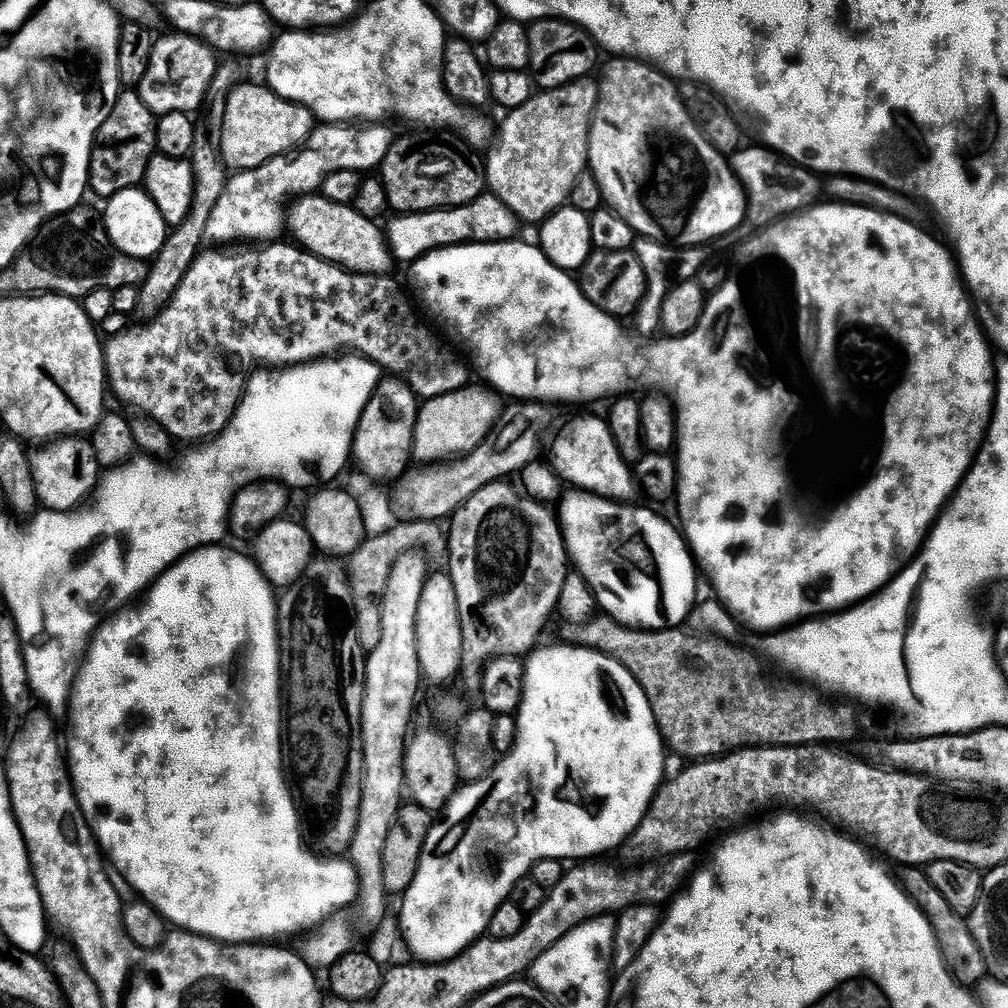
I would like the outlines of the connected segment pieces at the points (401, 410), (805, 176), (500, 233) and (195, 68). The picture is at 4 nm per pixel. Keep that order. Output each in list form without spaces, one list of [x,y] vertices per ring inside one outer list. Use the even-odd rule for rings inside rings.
[[[384,378],[376,385],[370,402],[366,402],[366,410],[362,410],[362,418],[356,427],[356,439],[354,441],[355,461],[357,458],[361,464],[359,467],[371,481],[390,480],[390,482],[394,482],[408,471],[410,461],[413,459],[412,443],[414,442],[414,430],[416,429],[416,419],[420,413],[420,406],[421,401],[405,380]]]
[[[767,146],[759,147],[741,147],[730,160],[732,171],[743,184],[748,201],[747,227],[756,228],[755,230],[763,230],[787,217],[797,215],[813,207],[821,199],[819,175],[810,174],[809,169],[785,160],[780,153],[773,152]],[[763,180],[768,188],[764,188]]]
[[[485,194],[461,208],[444,208],[440,212],[400,214],[386,228],[387,243],[397,261],[415,262],[437,248],[455,248],[457,244],[498,244],[517,239],[521,221],[496,196]]]
[[[188,34],[172,35],[169,40],[155,41],[146,78],[142,78],[138,89],[144,105],[160,118],[175,112],[194,113],[204,95],[209,95],[218,69],[217,57],[203,39]]]

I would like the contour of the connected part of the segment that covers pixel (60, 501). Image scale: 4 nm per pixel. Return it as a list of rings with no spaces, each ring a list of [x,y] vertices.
[[[56,438],[41,448],[44,448],[41,452],[32,452],[30,456],[32,483],[35,485],[37,501],[50,512],[79,509],[89,493],[97,487],[102,476],[102,469],[96,462],[91,443],[84,438]]]

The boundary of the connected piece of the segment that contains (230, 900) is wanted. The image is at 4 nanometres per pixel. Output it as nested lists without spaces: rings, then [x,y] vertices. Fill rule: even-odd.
[[[209,546],[207,548],[197,548],[194,552],[177,560],[172,567],[165,570],[162,575],[147,589],[143,597],[144,604],[137,608],[129,607],[127,610],[120,610],[115,613],[116,616],[105,619],[100,627],[96,629],[79,665],[80,677],[77,675],[74,680],[74,687],[70,693],[70,709],[72,713],[68,716],[68,744],[66,740],[66,764],[70,769],[70,779],[72,790],[75,792],[76,801],[79,804],[81,815],[87,821],[88,828],[91,829],[95,843],[99,844],[103,855],[110,861],[111,867],[128,880],[133,893],[141,892],[143,899],[151,904],[169,925],[185,932],[195,933],[198,936],[209,940],[223,942],[228,946],[244,946],[249,942],[266,942],[270,936],[282,932],[290,932],[294,928],[304,926],[315,927],[323,923],[328,917],[333,915],[336,904],[348,904],[352,900],[352,890],[350,884],[354,882],[354,872],[341,866],[339,862],[328,862],[332,864],[319,864],[312,856],[307,856],[300,849],[300,828],[302,829],[302,816],[298,811],[298,805],[290,791],[289,781],[286,779],[286,752],[282,747],[282,736],[280,740],[280,724],[282,728],[282,672],[280,676],[280,640],[278,635],[278,600],[272,593],[274,588],[269,583],[267,577],[260,570],[260,565],[251,555],[243,556],[240,552],[231,552],[225,546]]]

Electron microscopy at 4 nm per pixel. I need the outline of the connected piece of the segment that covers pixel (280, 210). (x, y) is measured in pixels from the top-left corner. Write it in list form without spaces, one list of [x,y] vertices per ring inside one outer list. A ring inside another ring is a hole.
[[[263,164],[258,168],[243,169],[227,179],[225,190],[222,196],[216,202],[214,210],[208,218],[205,230],[205,243],[209,244],[228,244],[230,242],[260,242],[259,244],[268,244],[279,236],[283,226],[286,226],[286,210],[284,214],[284,206],[287,206],[288,199],[280,194],[280,182],[270,182],[266,180],[266,174],[274,174],[274,172],[266,172],[266,165]]]

